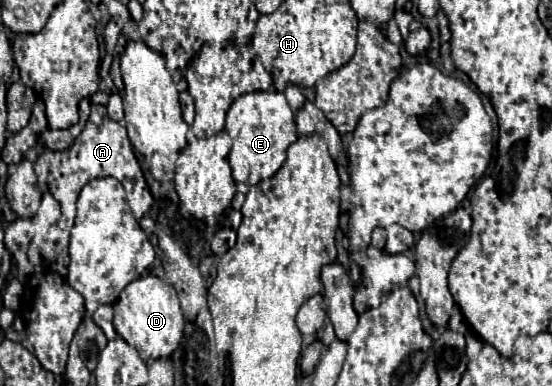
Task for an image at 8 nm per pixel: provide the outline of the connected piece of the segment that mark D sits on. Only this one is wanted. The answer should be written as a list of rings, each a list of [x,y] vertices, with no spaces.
[[[151,274],[133,280],[121,290],[117,304],[113,306],[113,326],[129,346],[137,348],[143,360],[159,360],[171,356],[177,350],[183,330],[183,314],[179,308],[177,292]]]

